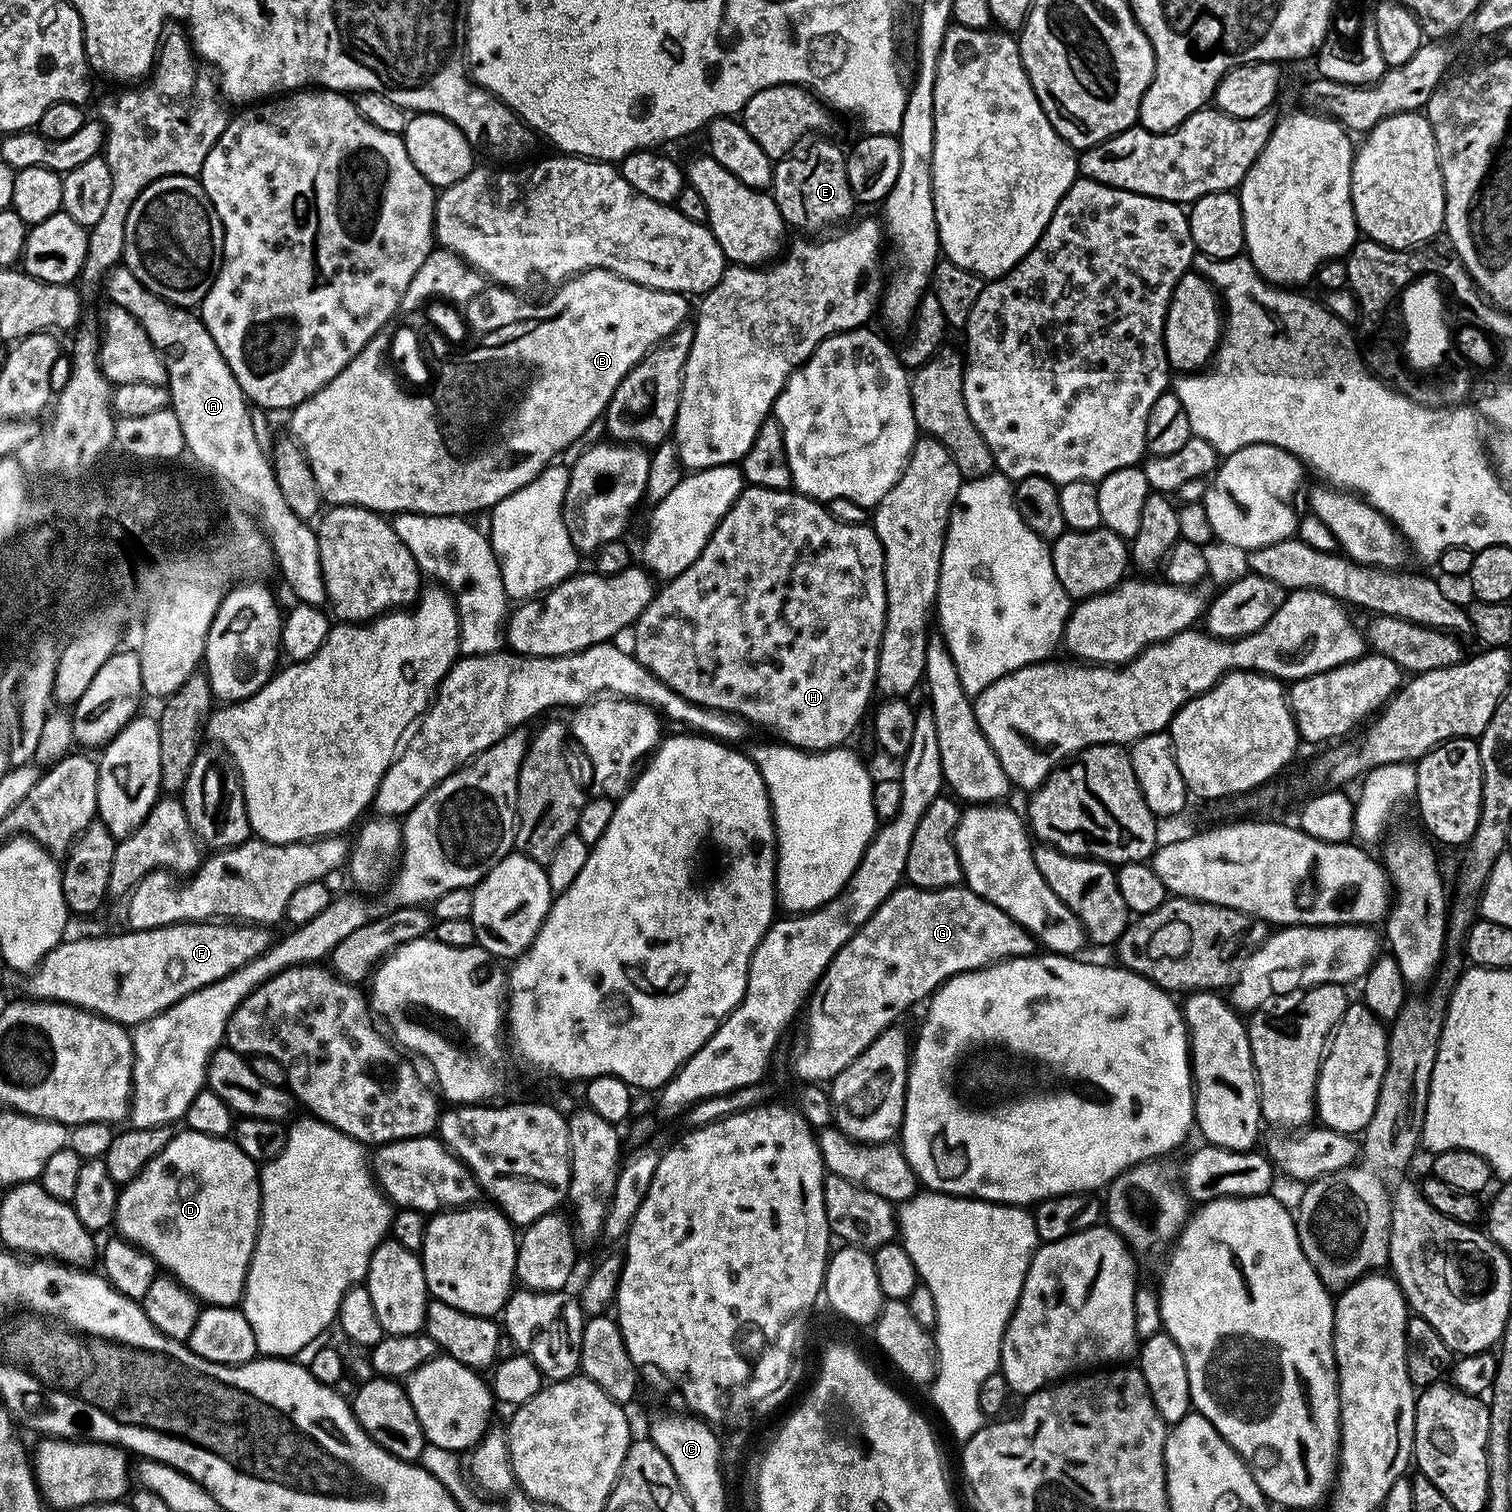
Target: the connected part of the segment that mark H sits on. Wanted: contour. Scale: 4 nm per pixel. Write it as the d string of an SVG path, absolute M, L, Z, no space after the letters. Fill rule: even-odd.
M745 487L734 506L722 518L714 534L706 542L702 554L682 574L671 577L665 588L661 587L652 597L650 606L642 610L634 625L636 637L630 645L638 662L650 670L670 690L682 694L690 702L704 708L738 716L749 725L757 724L773 732L777 741L802 748L806 752L825 752L828 748L841 747L852 736L860 719L869 711L868 699L876 688L876 667L886 618L886 586L884 585L884 547L876 537L875 528L867 523L847 524L834 518L821 501L811 500L795 490L770 490L769 488Z

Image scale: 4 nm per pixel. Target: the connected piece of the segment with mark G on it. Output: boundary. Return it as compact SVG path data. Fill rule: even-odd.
M901 886L890 894L890 898L886 898L886 902L882 902L882 906L878 906L878 910L871 916L860 929L851 936L847 942L838 950L838 954L834 954L834 958L828 964L828 968L824 971L823 977L816 982L810 999L806 1004L806 1013L808 1012L808 1029L804 1032L804 1041L800 1044L800 1049L796 1052L796 1057L792 1060L792 1068L796 1071L796 1076L800 1082L807 1082L809 1085L819 1085L821 1082L831 1082L838 1073L846 1070L846 1066L850 1066L850 1062L854 1062L854 1058L858 1058L858 1054L862 1054L870 1046L870 1042L874 1042L878 1037L890 1027L897 1023L896 1020L903 1014L907 1008L912 1008L916 1003L927 1001L932 993L945 984L952 976L957 976L963 972L973 972L979 968L989 968L992 964L1000 964L1003 960L1013 960L1014 958L1022 958L1023 956L1035 956L1038 952L1036 937L1027 932L1021 924L1014 922L1014 918L1010 918L1010 914L1006 914L1006 910L1002 910L998 906L994 906L990 902L986 902L978 894L971 892L966 886L957 886L955 888L917 888L915 886Z

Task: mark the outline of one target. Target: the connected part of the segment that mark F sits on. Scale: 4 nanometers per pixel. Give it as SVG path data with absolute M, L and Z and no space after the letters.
M205 922L202 924L171 924L154 930L123 930L117 936L84 936L81 940L65 939L56 945L37 968L32 969L27 995L34 1000L53 1000L75 1008L85 1008L105 1016L116 1024L146 1024L182 998L234 974L273 943L269 929L243 922Z

